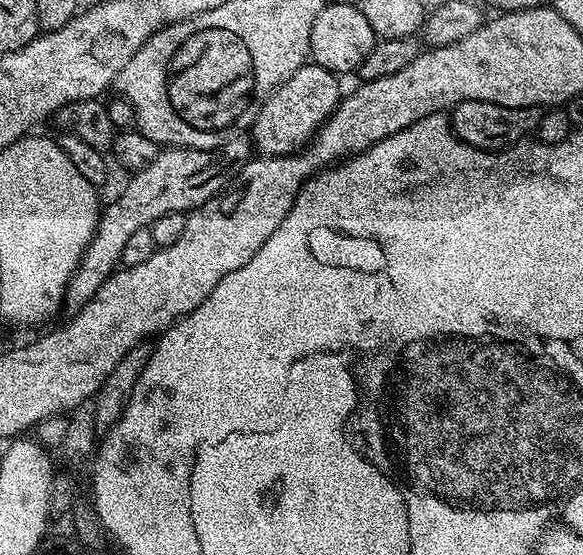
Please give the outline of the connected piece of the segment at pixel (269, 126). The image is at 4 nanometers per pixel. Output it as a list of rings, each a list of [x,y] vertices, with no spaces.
[[[312,61],[306,62],[262,102],[251,128],[251,143],[262,156],[293,155],[312,139],[343,98],[338,76]]]

